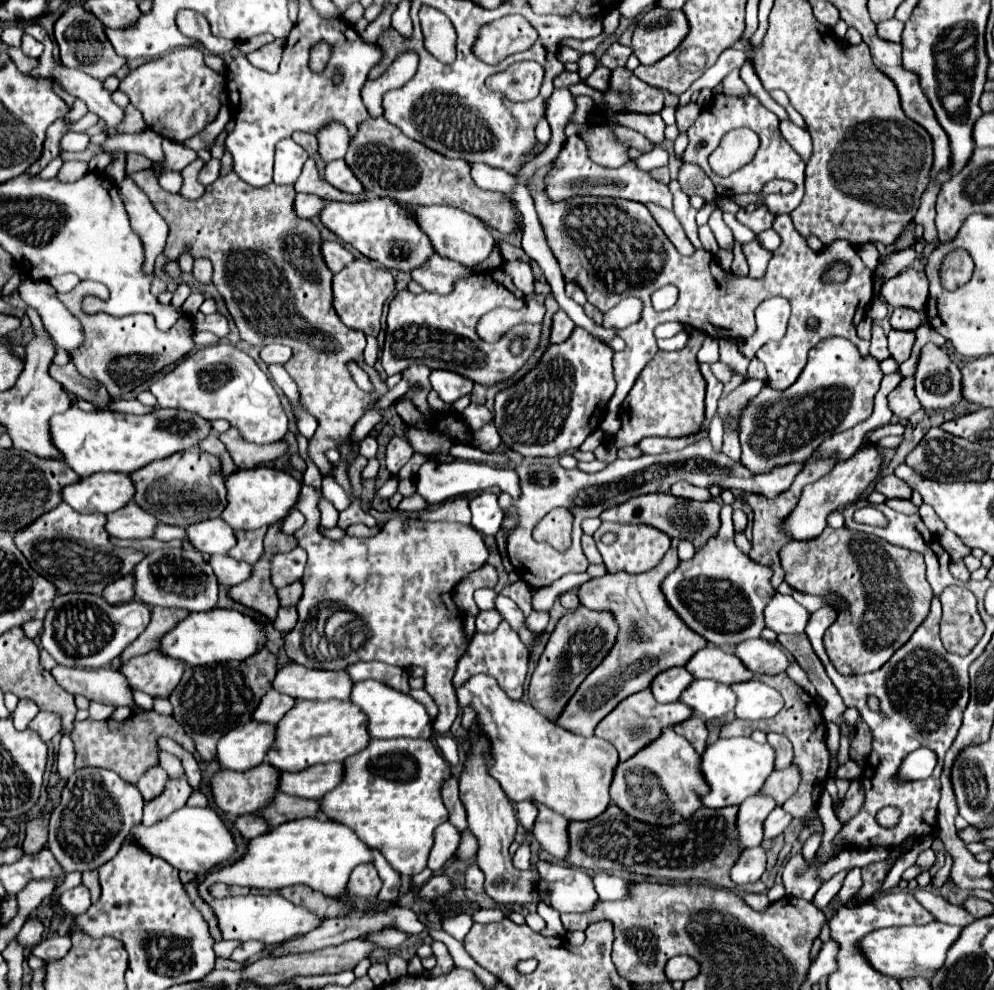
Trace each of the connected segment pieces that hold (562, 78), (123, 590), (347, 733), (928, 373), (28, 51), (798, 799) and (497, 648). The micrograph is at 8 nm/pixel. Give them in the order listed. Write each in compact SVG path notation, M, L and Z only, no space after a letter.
M564 70L564 73L560 73L558 77L554 77L553 85L556 89L560 89L560 87L570 87L571 85L574 85L574 83L579 82L580 78L578 72Z
M126 575L126 577L120 577L120 579L112 581L112 583L108 583L102 595L104 595L106 601L110 601L112 605L128 603L128 601L134 599L134 589L132 589L132 585L134 585L134 575Z
M298 701L278 723L276 743L268 751L268 763L280 771L302 771L316 763L344 761L368 747L368 717L352 701Z
M934 343L922 349L916 371L916 397L924 409L948 409L962 401L962 375L950 355Z
M24 35L22 37L22 51L28 57L40 57L42 51L44 51L44 45L40 41L36 41L34 37L30 37L30 35Z
M778 673L778 675L760 675L758 681L762 683L768 683L772 685L774 689L778 689L786 701L784 709L774 717L774 719L768 719L768 721L744 721L744 719L734 719L732 723L726 723L720 731L720 737L750 737L752 731L756 729L762 729L766 733L774 731L774 733L780 733L780 735L786 735L792 745L794 745L794 765L800 767L802 771L802 783L798 787L798 793L786 801L782 805L786 812L792 813L794 817L798 819L804 819L804 817L810 817L816 813L816 807L818 807L818 801L820 801L820 795L824 791L824 781L828 777L828 749L826 749L826 743L824 743L824 735L826 735L826 725L824 725L824 717L820 719L820 709L818 709L818 703L814 697L810 697L802 687L798 687L786 673Z
M502 621L494 633L476 633L472 637L464 657L460 657L460 661L456 665L454 687L460 687L464 681L468 681L476 673L494 675L498 685L500 685L500 689L508 697L522 699L522 693L524 693L522 685L524 685L524 679L526 679L526 673L528 673L528 649L520 641L518 633L506 621Z

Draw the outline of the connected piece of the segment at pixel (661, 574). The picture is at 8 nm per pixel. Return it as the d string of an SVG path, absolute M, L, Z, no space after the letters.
M670 549L660 565L650 569L642 575L628 575L628 573L616 573L616 575L604 575L586 581L578 589L578 597L584 607L592 611L608 611L618 623L618 635L614 649L608 651L604 661L582 681L570 703L566 705L564 713L556 721L556 725L576 733L590 737L594 735L596 725L628 695L638 693L642 689L648 689L652 679L678 665L686 665L690 657L708 645L704 637L694 633L668 605L660 581L676 569L678 555L676 549Z

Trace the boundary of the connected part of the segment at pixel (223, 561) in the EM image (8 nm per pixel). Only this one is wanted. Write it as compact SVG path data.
M212 555L210 565L212 565L218 581L226 587L232 587L232 585L246 581L252 573L252 569L250 569L252 565L248 565L244 561L236 561L230 555Z

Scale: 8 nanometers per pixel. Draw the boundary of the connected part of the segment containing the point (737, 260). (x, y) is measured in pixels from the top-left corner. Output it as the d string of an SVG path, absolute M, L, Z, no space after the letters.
M734 243L734 263L732 263L732 271L738 275L746 275L748 273L748 265L746 265L746 257L742 253L742 245Z

